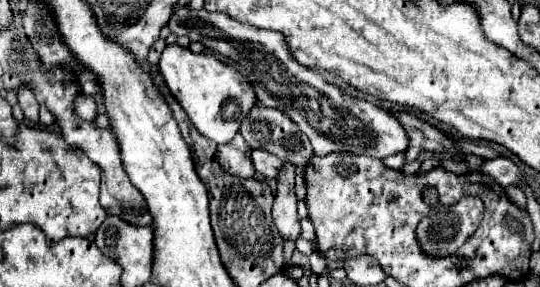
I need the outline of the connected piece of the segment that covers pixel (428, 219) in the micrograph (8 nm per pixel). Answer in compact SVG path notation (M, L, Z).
M463 197L459 199L459 203L455 205L433 205L429 215L425 215L421 219L421 223L417 225L417 243L421 247L421 251L425 255L431 257L447 257L447 255L455 255L459 251L459 247L463 243L469 241L469 237L477 231L477 227L481 225L483 219L483 201L479 197Z

